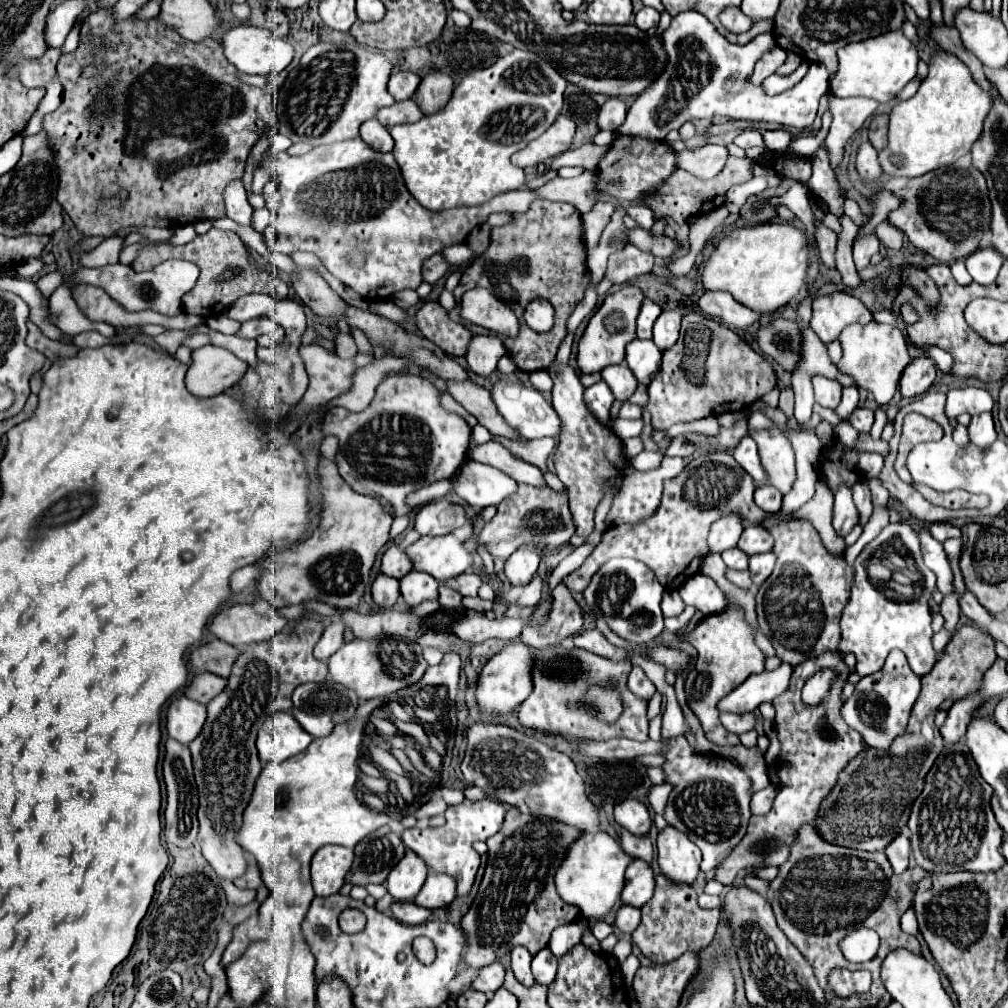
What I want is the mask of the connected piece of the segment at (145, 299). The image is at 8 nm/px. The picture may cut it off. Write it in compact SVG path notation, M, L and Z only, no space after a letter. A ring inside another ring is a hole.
M165 261L161 265L157 265L151 271L143 271L137 273L133 271L129 265L107 265L105 269L81 269L73 279L77 281L87 281L93 283L97 287L104 289L109 293L115 301L119 301L127 311L141 311L141 309L151 309L169 317L175 317L181 313L181 297L193 289L195 281L199 277L199 269L197 265L189 263L189 261Z

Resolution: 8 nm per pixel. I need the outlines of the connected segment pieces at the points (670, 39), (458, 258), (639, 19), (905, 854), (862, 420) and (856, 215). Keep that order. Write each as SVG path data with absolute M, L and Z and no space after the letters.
M683 11L675 15L671 27L663 31L663 43L669 55L667 69L657 81L651 83L645 93L635 99L635 103L627 111L625 123L617 127L615 133L641 135L663 141L669 131L679 129L685 121L711 117L767 121L801 131L813 125L819 99L829 90L831 74L818 63L811 63L797 87L783 91L781 95L765 97L759 93L759 87L751 87L749 77L753 73L753 63L757 63L766 49L775 45L775 37L770 32L757 35L747 45L733 45L715 29L715 25L705 15Z
M461 243L461 245L447 247L447 249L443 249L443 255L445 255L445 259L447 259L451 265L469 263L471 259L475 259L475 253L473 253L473 249L471 249L469 243Z
M641 7L641 11L635 15L635 25L641 31L649 31L659 23L659 11L653 7Z
M899 833L891 841L891 845L887 847L887 857L889 857L895 873L901 873L907 869L907 865L909 865L909 837L905 833Z
M857 407L855 413L851 413L849 423L851 423L853 427L857 427L859 433L863 433L863 431L869 433L871 427L873 427L873 411L871 411L871 409L861 409L861 407Z
M847 199L847 201L845 201L845 215L851 217L857 227L861 227L861 223L865 221L865 213L861 211L861 207L859 207L853 199Z

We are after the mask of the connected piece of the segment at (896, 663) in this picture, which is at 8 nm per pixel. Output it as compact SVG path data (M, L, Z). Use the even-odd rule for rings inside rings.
M891 651L881 671L869 677L861 677L861 681L855 685L855 693L845 701L841 715L849 727L861 733L863 741L869 747L889 749L893 739L905 731L909 713L919 697L919 691L921 691L919 675L911 671L901 651Z

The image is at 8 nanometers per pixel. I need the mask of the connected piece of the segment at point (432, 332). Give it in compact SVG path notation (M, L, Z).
M425 303L417 313L417 327L423 337L439 345L451 357L465 357L471 341L471 331L457 321L451 321L439 303Z

